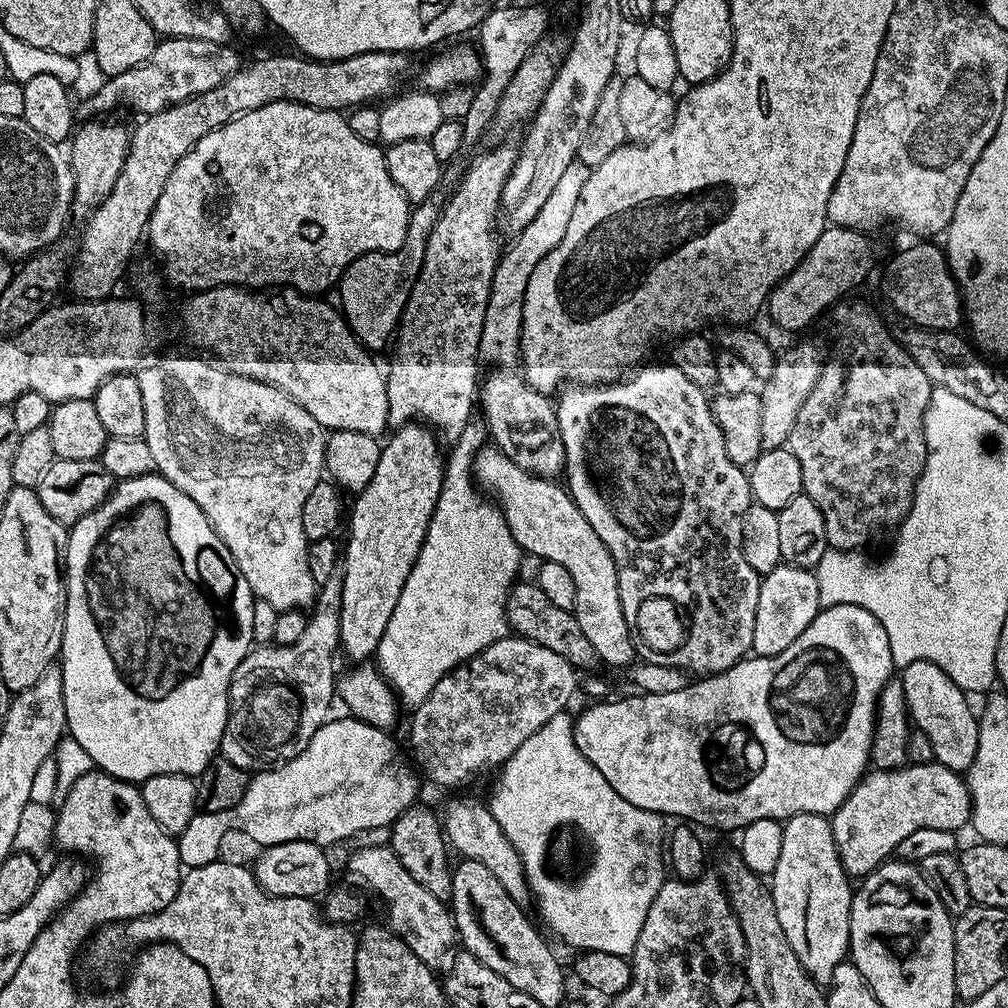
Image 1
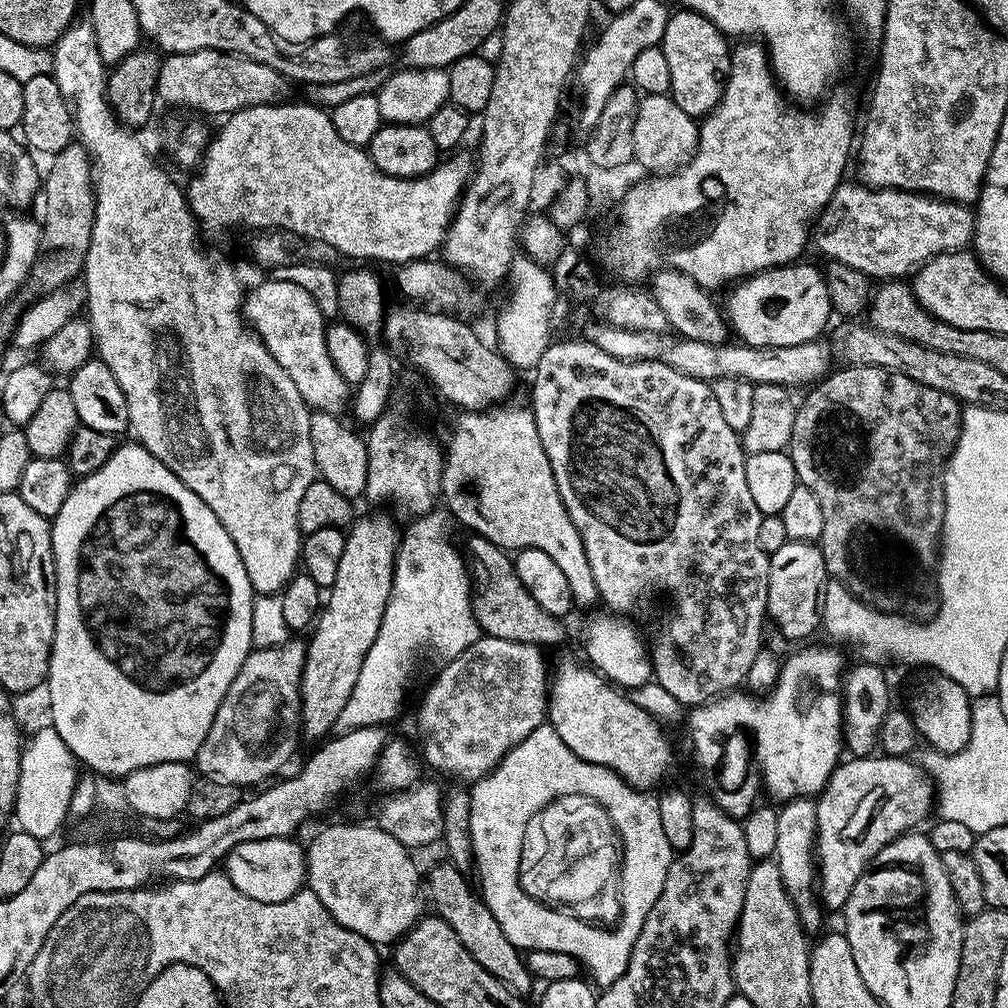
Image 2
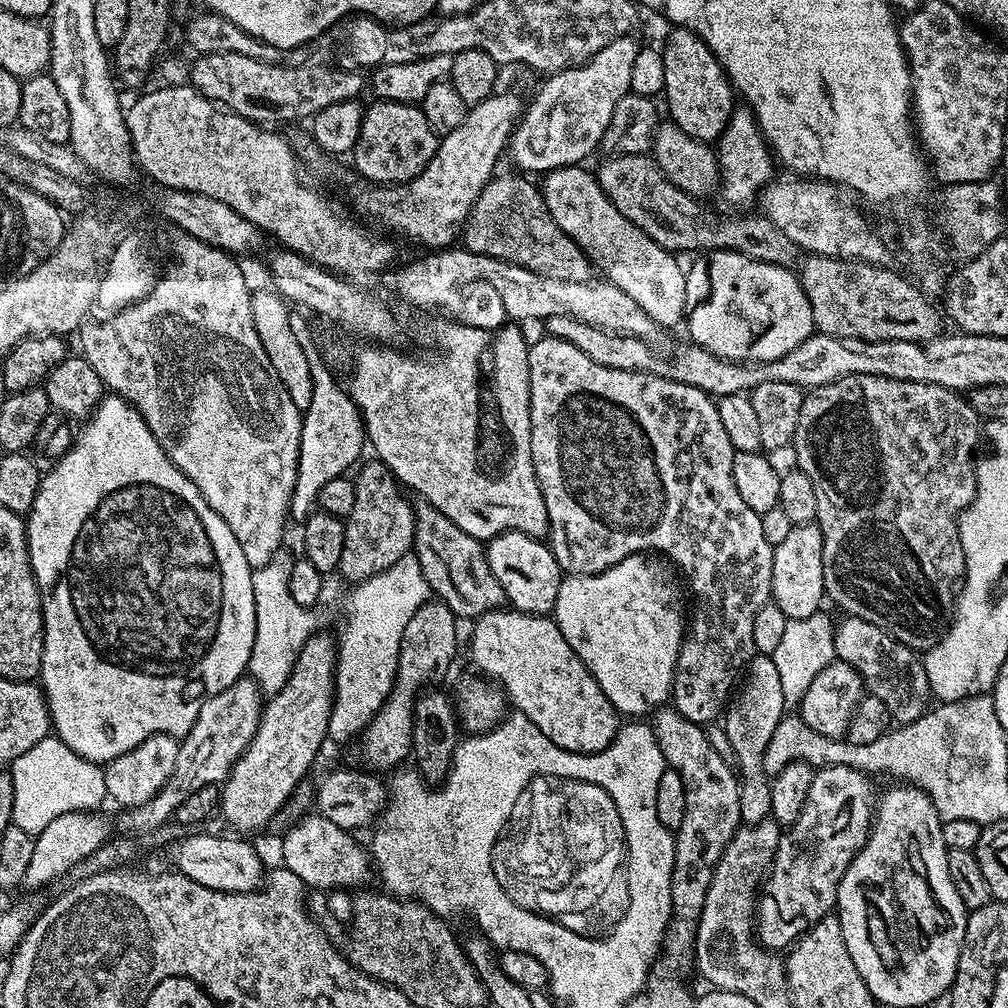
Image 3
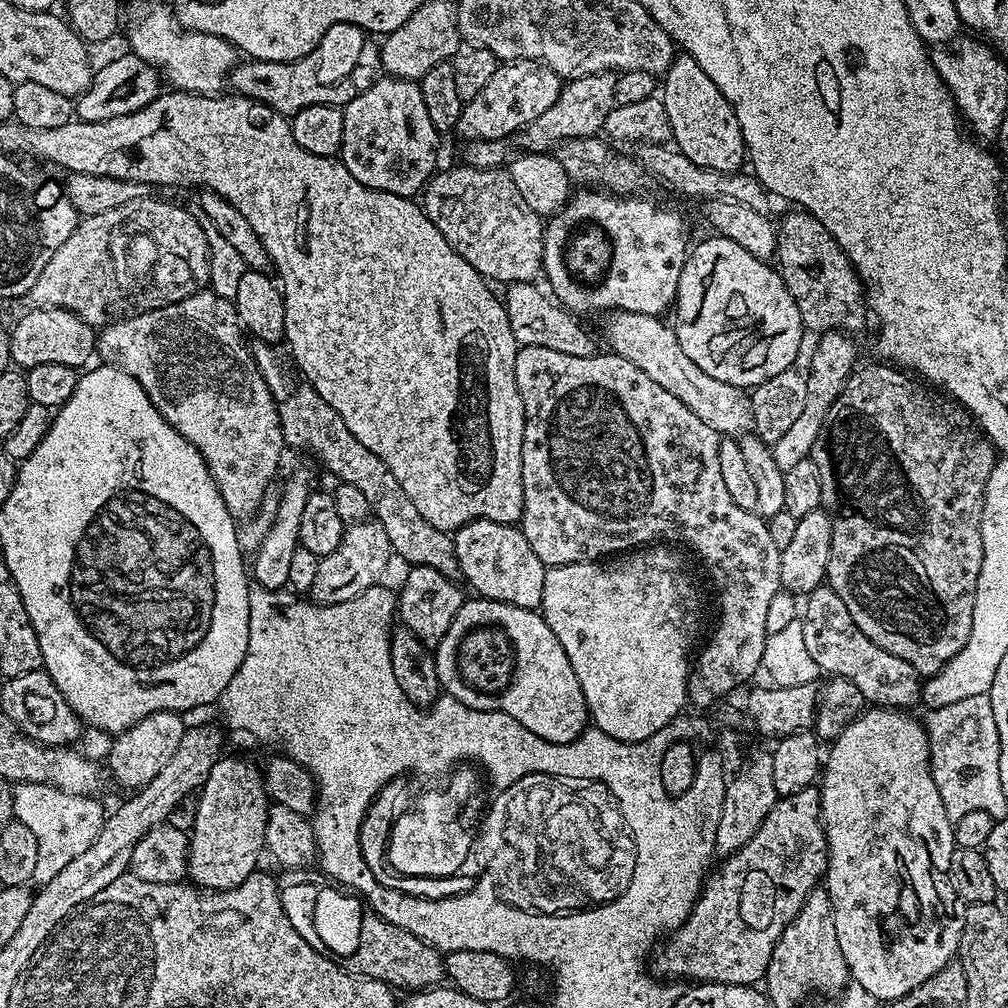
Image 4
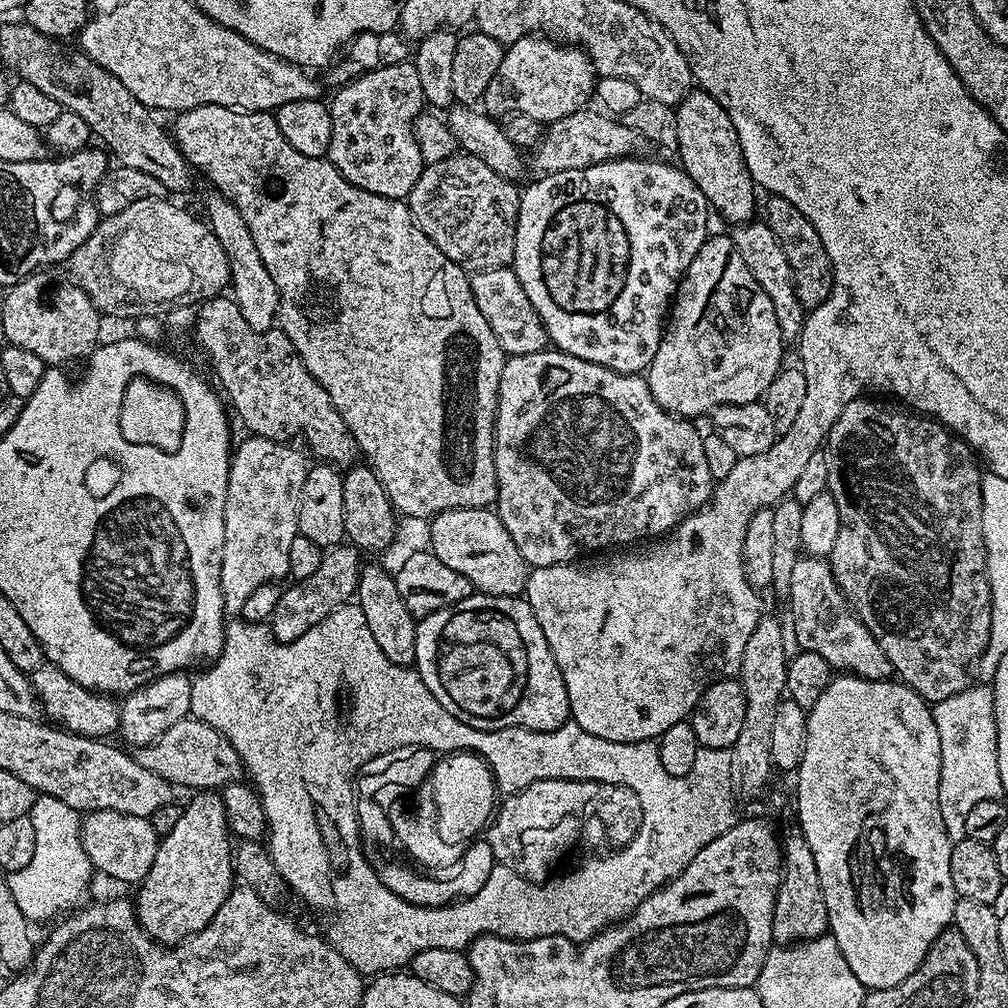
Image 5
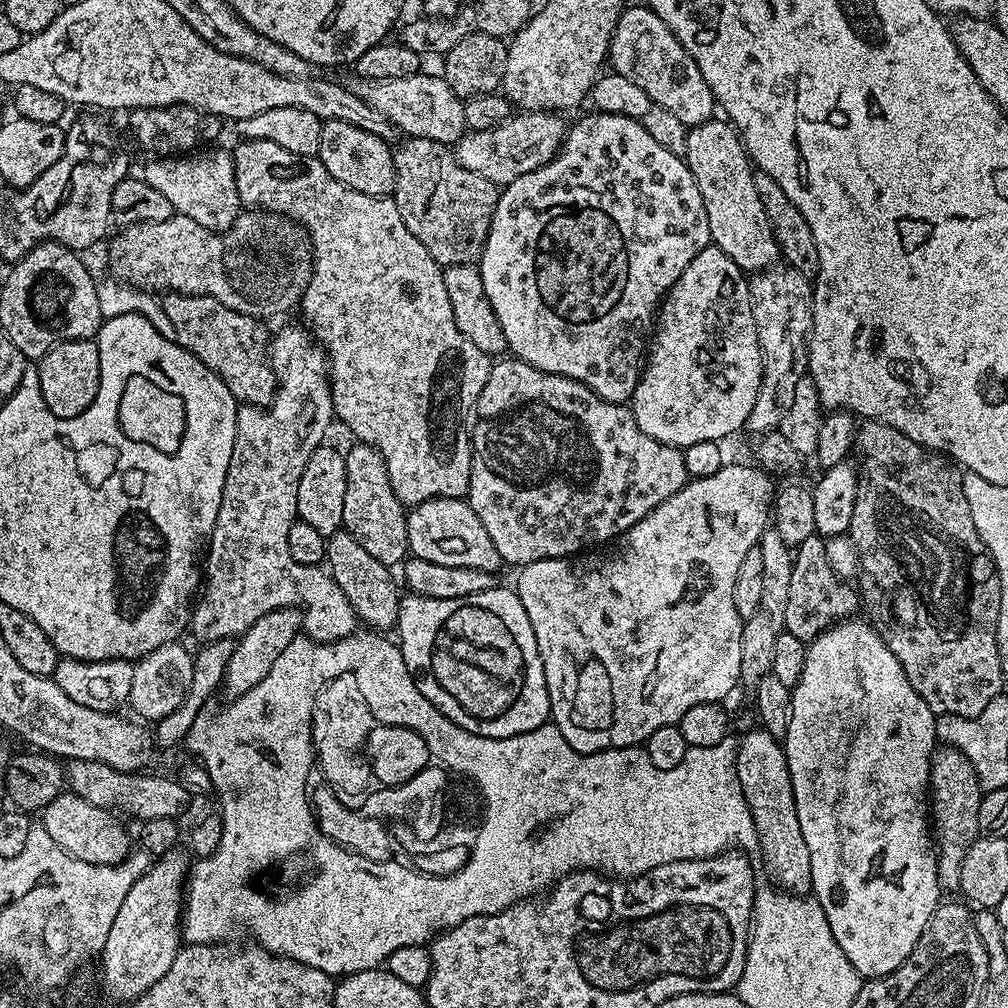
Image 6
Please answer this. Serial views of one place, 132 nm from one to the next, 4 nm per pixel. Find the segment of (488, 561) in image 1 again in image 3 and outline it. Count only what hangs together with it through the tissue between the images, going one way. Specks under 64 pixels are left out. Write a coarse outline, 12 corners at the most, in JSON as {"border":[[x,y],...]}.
{"border":[[414,554],[344,600],[328,735],[392,693],[402,630],[430,599]]}

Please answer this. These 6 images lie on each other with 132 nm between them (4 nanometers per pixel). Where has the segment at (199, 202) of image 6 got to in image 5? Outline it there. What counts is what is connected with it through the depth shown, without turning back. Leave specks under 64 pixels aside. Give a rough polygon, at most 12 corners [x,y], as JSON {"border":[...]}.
{"border":[[210,193],[206,220],[227,255],[233,299],[269,332],[280,292],[241,212]]}

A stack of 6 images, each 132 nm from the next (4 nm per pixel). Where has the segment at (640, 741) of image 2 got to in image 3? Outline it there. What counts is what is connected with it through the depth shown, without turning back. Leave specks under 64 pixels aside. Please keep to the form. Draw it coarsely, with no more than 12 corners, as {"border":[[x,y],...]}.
{"border":[[475,617],[473,669],[550,742],[622,727],[555,619]]}

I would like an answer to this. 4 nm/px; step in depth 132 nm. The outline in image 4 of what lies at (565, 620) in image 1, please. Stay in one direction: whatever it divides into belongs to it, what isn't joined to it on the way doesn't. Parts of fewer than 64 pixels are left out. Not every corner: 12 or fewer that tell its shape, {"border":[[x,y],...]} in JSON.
{"border":[[275,347],[252,357],[287,447],[358,488],[408,566],[460,576],[456,545]]}

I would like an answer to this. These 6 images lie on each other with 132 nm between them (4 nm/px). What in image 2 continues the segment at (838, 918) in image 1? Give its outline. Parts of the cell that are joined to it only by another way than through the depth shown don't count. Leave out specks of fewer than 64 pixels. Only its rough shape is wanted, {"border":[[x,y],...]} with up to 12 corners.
{"border":[[816,800],[779,805],[774,859],[805,933],[819,933]]}

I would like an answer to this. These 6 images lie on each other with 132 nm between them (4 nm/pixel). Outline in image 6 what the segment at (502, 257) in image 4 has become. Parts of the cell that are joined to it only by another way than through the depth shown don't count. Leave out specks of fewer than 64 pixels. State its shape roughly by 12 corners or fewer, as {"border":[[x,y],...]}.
{"border":[[445,145],[395,149],[406,230],[441,266],[479,261],[501,189]]}

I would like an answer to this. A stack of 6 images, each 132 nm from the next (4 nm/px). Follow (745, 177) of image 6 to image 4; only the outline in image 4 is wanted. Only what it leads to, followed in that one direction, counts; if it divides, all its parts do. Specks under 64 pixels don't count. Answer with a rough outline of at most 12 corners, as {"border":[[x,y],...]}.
{"border":[[694,58],[662,76],[671,143],[694,166],[745,167],[738,118]]}

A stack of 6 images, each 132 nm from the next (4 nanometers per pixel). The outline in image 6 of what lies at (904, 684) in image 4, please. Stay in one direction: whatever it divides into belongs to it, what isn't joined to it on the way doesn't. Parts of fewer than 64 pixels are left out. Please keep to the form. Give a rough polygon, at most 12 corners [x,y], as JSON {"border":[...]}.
{"border":[[825,537],[794,548],[784,631],[805,642],[855,617]]}

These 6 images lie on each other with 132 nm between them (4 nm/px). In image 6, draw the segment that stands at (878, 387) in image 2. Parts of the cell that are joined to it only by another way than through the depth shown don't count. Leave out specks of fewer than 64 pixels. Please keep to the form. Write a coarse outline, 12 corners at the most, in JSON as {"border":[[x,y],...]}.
{"border":[[868,418],[867,623],[937,714],[1001,695],[1000,576],[962,472]]}

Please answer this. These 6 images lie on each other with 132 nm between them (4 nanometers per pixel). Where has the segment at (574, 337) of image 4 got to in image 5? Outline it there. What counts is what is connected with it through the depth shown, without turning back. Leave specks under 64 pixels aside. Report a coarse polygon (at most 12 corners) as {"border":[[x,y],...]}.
{"border":[[511,267],[475,273],[474,302],[508,356],[548,331]]}

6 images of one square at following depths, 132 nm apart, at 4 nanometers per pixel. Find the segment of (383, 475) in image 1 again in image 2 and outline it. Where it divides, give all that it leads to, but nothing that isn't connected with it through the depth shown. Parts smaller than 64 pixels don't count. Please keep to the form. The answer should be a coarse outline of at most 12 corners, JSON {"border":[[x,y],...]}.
{"border":[[347,529],[307,637],[300,727],[337,727],[392,589],[401,529]]}

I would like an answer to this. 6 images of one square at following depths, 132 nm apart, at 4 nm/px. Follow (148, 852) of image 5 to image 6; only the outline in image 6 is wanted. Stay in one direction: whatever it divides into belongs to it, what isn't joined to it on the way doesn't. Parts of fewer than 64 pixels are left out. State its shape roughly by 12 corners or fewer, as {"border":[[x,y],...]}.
{"border":[[63,792],[40,824],[72,857],[117,865],[132,850],[109,809]]}

